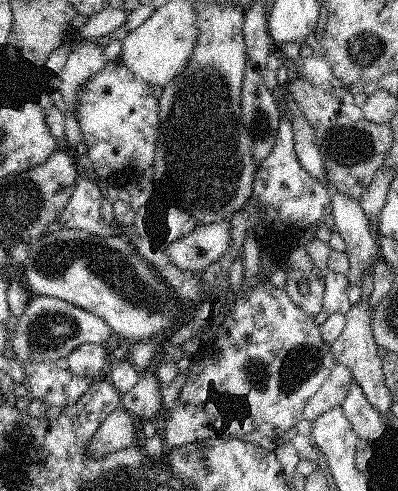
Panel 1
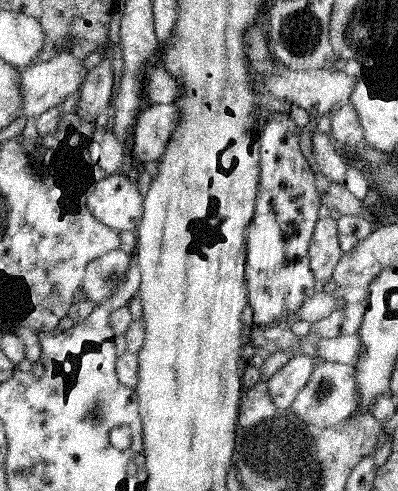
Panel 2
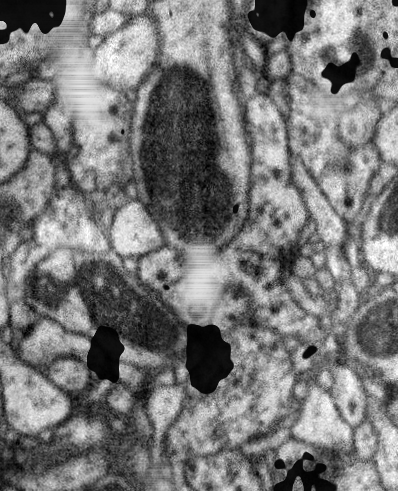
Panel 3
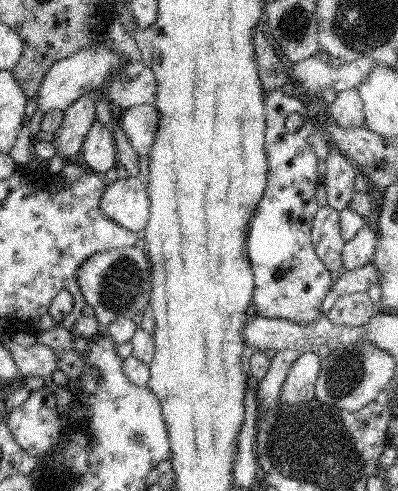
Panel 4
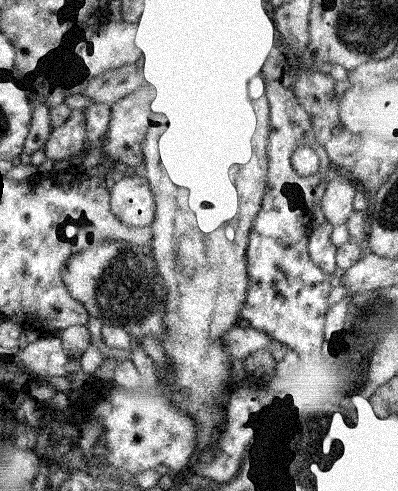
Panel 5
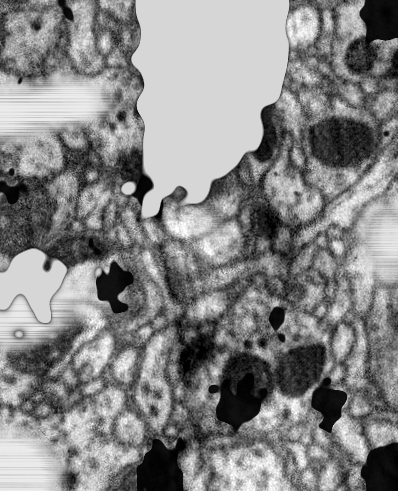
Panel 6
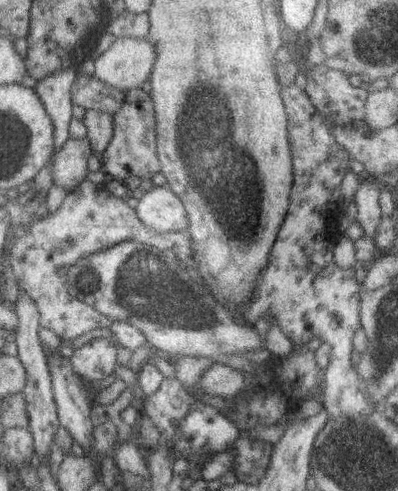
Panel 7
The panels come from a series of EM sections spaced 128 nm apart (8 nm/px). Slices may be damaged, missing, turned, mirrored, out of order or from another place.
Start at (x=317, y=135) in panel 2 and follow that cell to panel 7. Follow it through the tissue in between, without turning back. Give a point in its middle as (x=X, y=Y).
(x=366, y=198)

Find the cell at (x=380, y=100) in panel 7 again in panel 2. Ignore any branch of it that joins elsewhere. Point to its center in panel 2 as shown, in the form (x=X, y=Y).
(x=345, y=126)

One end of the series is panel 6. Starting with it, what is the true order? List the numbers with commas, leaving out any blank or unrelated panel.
6, 1, 3, 7, 5, 4, 2

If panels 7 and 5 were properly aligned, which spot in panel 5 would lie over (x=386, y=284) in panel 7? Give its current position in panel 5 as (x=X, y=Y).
(x=361, y=289)

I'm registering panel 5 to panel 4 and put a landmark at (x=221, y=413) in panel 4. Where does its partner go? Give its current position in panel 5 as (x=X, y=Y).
(x=223, y=412)

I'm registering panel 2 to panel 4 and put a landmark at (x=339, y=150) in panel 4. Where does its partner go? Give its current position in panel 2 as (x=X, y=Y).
(x=341, y=164)

